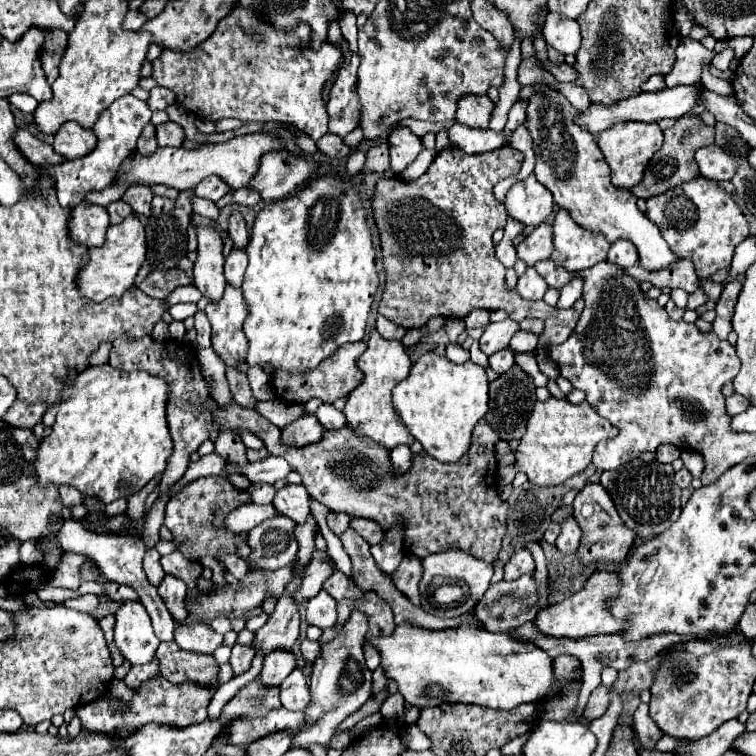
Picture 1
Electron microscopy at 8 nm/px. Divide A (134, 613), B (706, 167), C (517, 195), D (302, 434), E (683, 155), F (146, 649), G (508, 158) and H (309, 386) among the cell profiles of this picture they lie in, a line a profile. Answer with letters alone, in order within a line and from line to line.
A F
B
C
D
E
G
H

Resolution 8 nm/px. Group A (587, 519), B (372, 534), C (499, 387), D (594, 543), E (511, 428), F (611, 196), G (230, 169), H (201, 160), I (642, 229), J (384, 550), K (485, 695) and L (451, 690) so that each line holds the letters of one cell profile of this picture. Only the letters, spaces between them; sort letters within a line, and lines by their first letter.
A D
B
C E
F I
G H
J
K L

